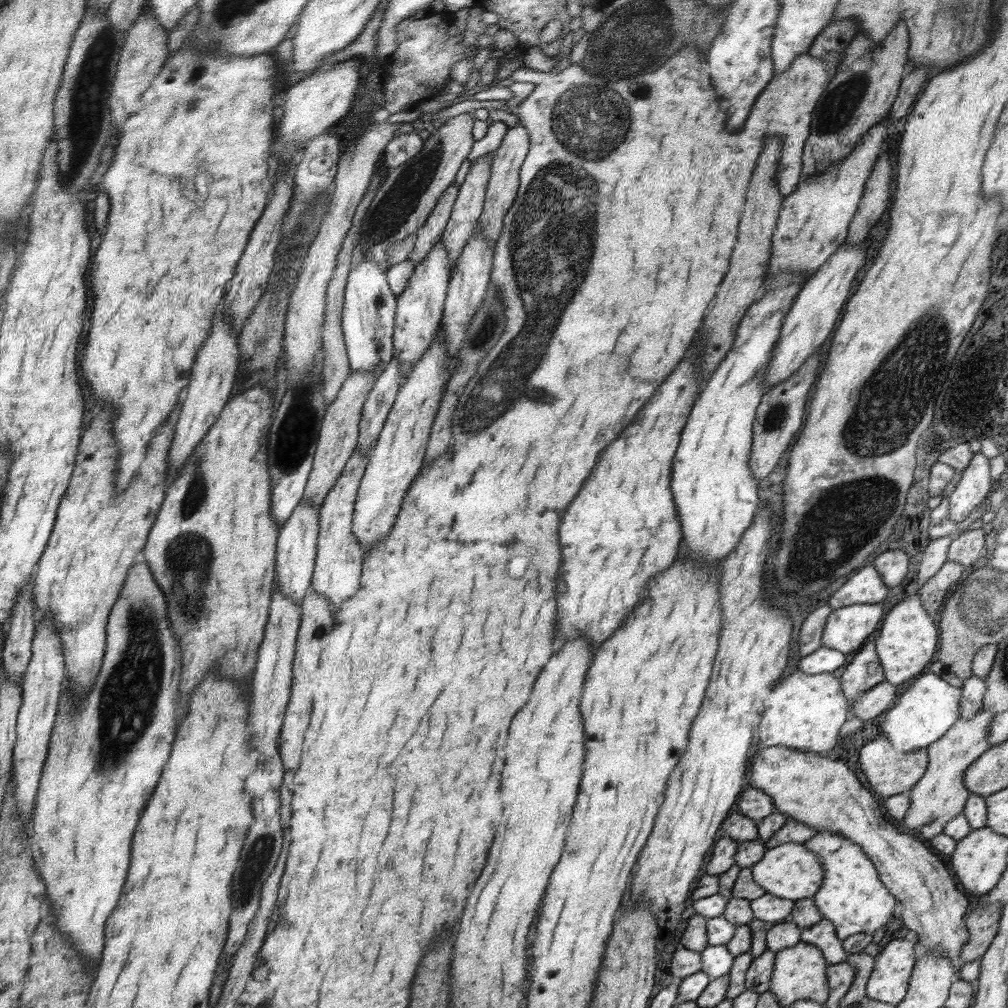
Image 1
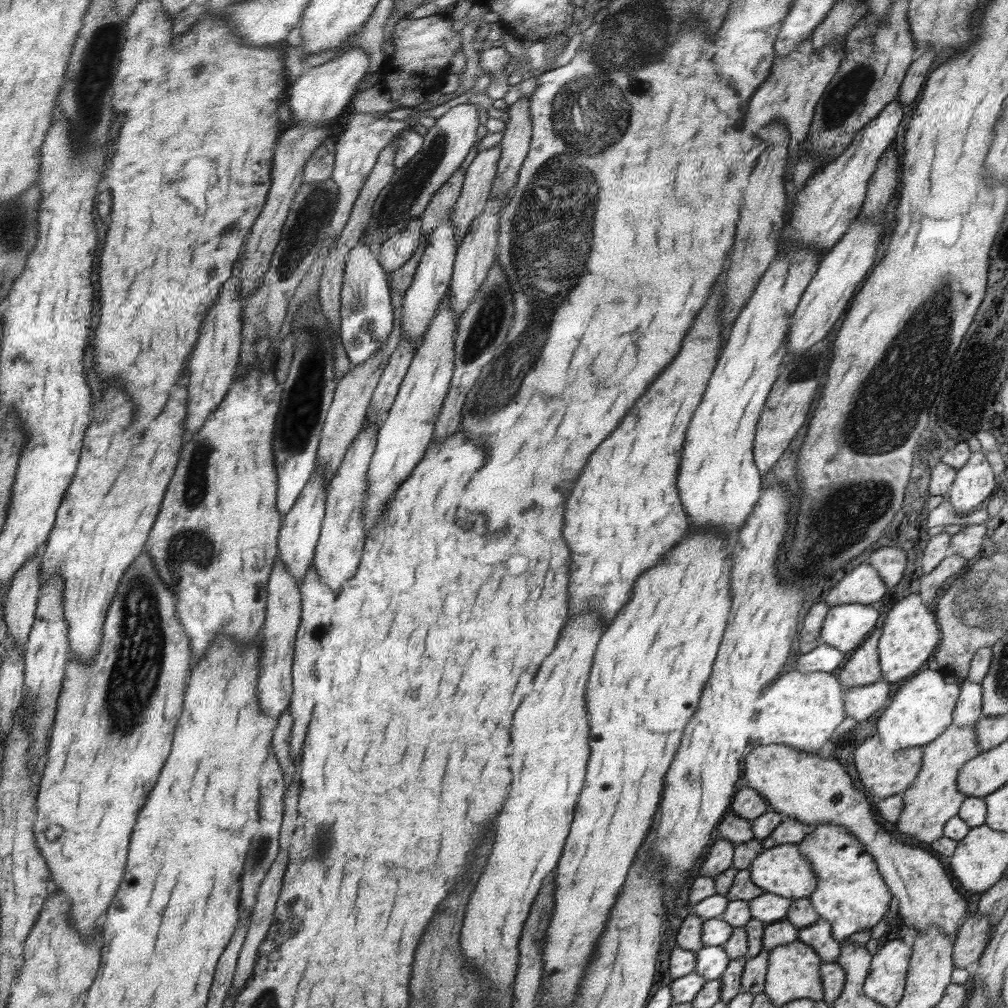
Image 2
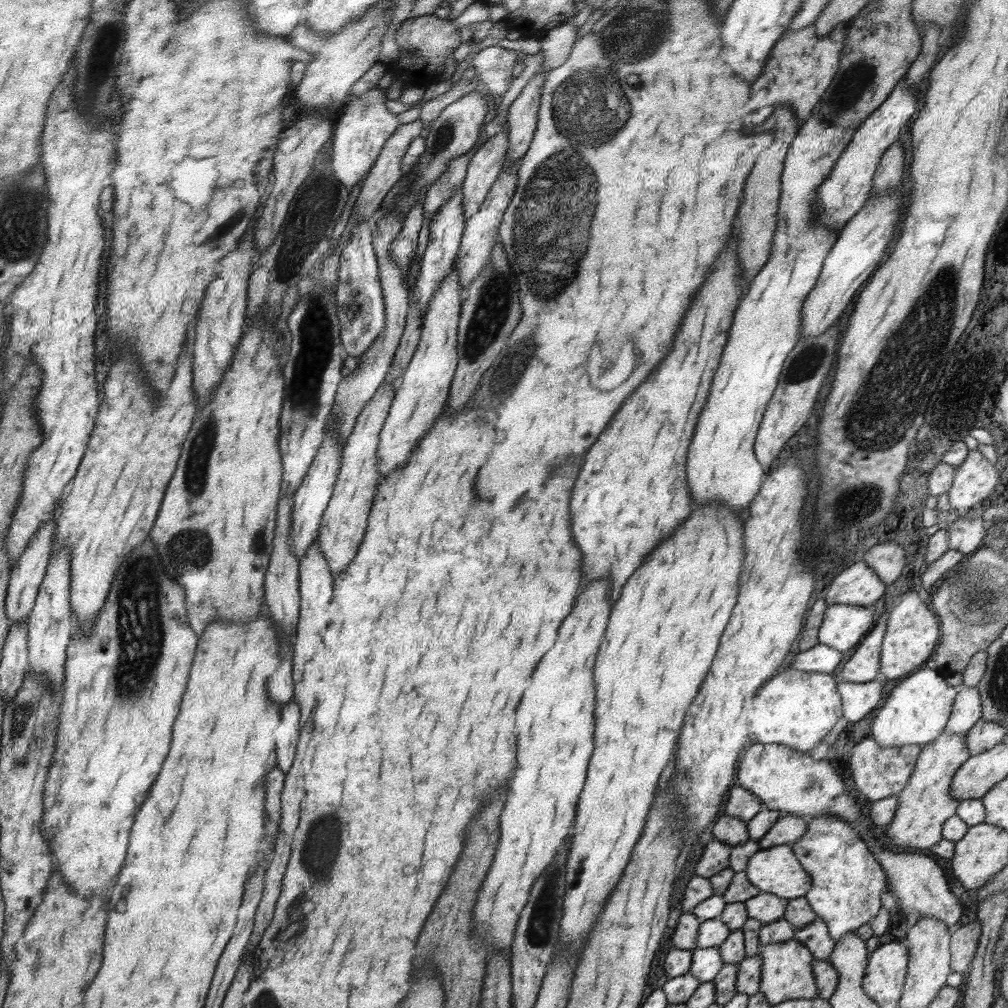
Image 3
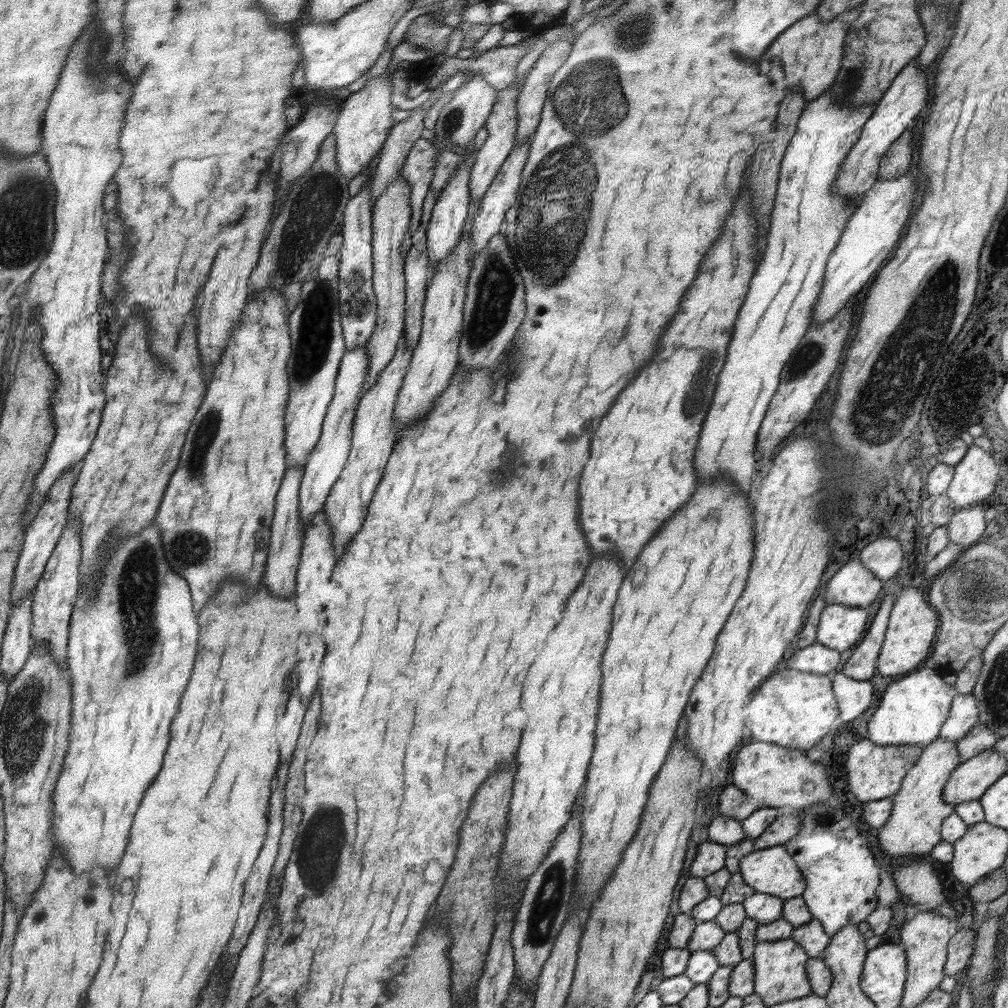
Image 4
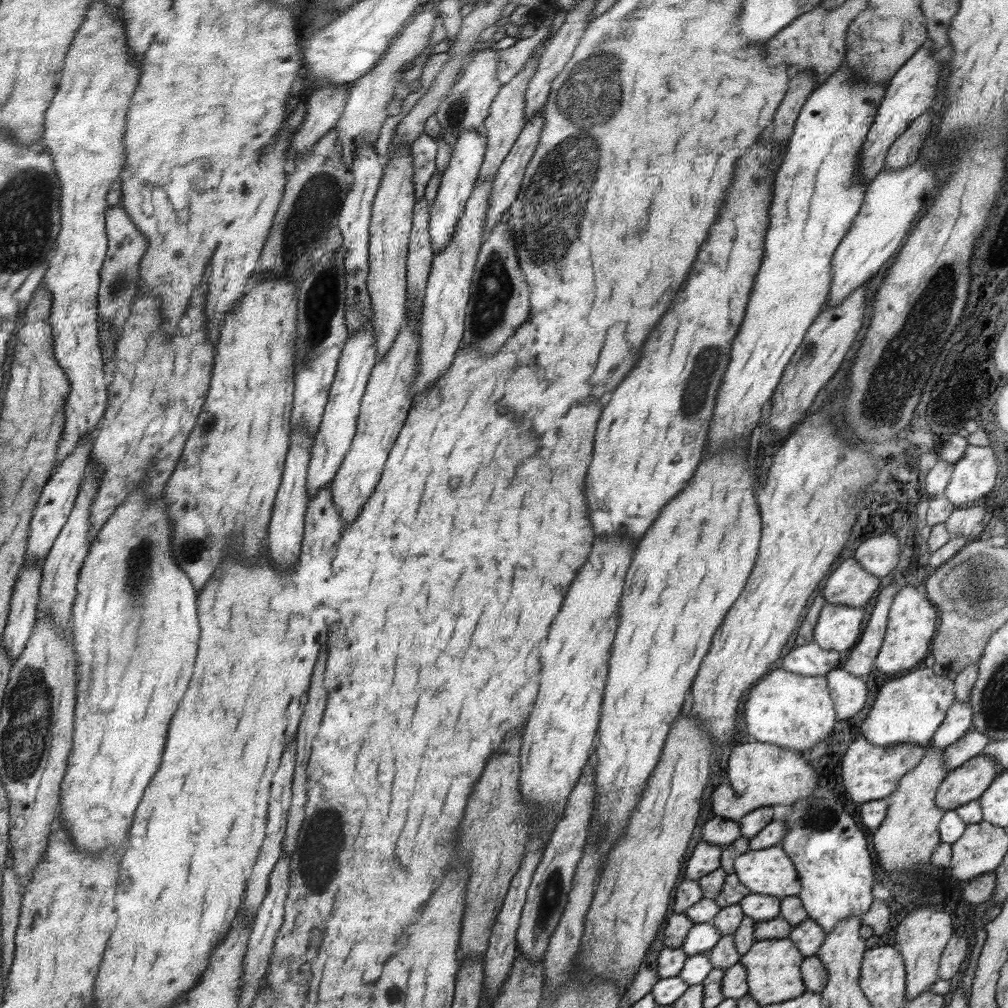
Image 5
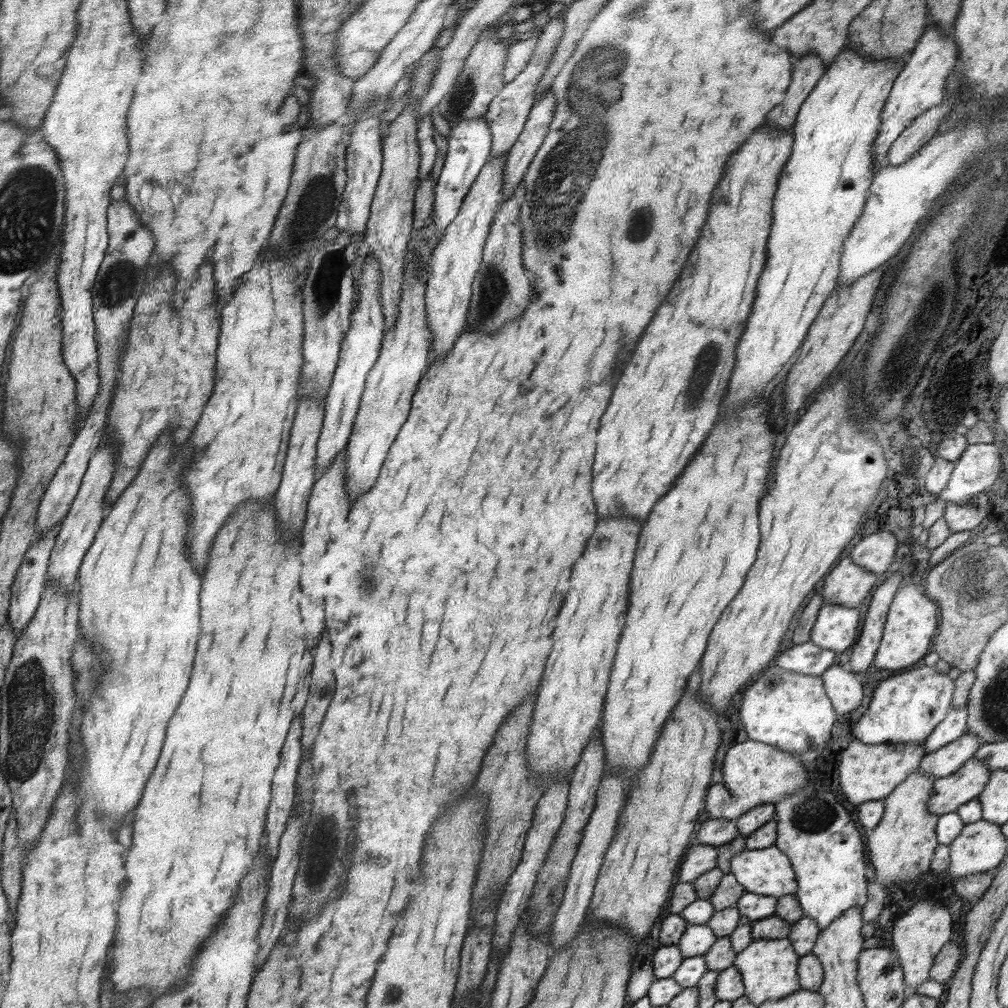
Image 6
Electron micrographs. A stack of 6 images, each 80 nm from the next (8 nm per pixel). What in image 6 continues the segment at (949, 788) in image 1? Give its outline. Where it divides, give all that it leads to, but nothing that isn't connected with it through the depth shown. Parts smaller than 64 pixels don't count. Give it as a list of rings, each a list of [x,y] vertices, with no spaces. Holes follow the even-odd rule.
[[[913,772],[901,782],[885,799],[885,811],[882,821],[868,832],[866,850],[868,860],[874,868],[874,880],[886,889],[896,885],[908,885],[931,868],[935,848],[939,845],[936,826],[940,816],[928,812],[928,799],[932,794],[932,785],[936,780],[931,774]]]

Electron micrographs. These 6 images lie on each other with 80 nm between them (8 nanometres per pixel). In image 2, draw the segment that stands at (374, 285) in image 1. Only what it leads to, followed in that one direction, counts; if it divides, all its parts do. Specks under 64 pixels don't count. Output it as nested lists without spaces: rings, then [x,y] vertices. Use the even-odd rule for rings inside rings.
[[[358,243],[348,253],[344,266],[344,276],[342,279],[342,288],[340,293],[340,339],[343,342],[342,349],[345,355],[351,360],[352,364],[363,363],[370,359],[379,351],[380,347],[387,341],[388,335],[391,335],[392,328],[395,327],[394,305],[391,304],[391,284],[387,281],[388,272],[382,266],[382,263],[374,253],[368,243]]]

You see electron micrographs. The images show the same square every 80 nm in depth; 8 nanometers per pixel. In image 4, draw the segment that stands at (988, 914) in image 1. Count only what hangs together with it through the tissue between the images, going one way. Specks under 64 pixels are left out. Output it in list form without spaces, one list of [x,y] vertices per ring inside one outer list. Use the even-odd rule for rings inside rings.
[[[970,927],[969,929],[960,928],[953,934],[947,946],[948,958],[944,968],[946,975],[956,976],[966,968],[975,949],[975,933],[974,928]]]

